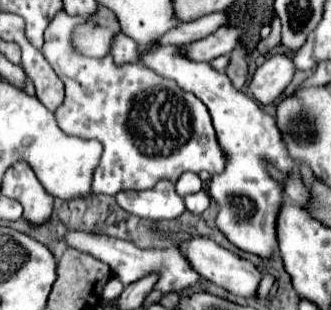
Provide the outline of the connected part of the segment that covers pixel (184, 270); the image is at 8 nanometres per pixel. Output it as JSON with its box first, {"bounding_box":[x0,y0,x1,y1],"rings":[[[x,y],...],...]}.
{"bounding_box":[63,231,199,293],"rings":[[[65,231],[63,241],[65,241],[67,247],[85,251],[85,253],[95,255],[97,259],[105,261],[111,267],[111,271],[117,275],[117,279],[121,279],[123,285],[129,285],[129,283],[133,283],[137,279],[143,279],[145,275],[155,273],[155,275],[159,275],[155,291],[161,291],[161,293],[173,293],[173,291],[181,293],[181,291],[191,289],[199,281],[199,275],[191,269],[189,261],[177,251],[177,247],[139,249],[139,247],[135,247],[129,241],[121,241],[121,239],[105,237],[105,235],[97,235],[97,233],[83,233],[83,231]]]}

